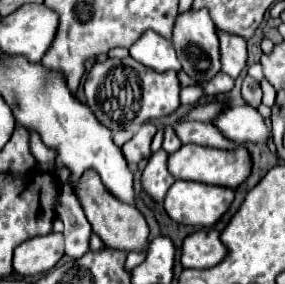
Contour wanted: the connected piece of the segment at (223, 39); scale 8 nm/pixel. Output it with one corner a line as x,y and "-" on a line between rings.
218,30
218,38
222,72
226,72
230,78
236,78
246,68
246,40
224,30

